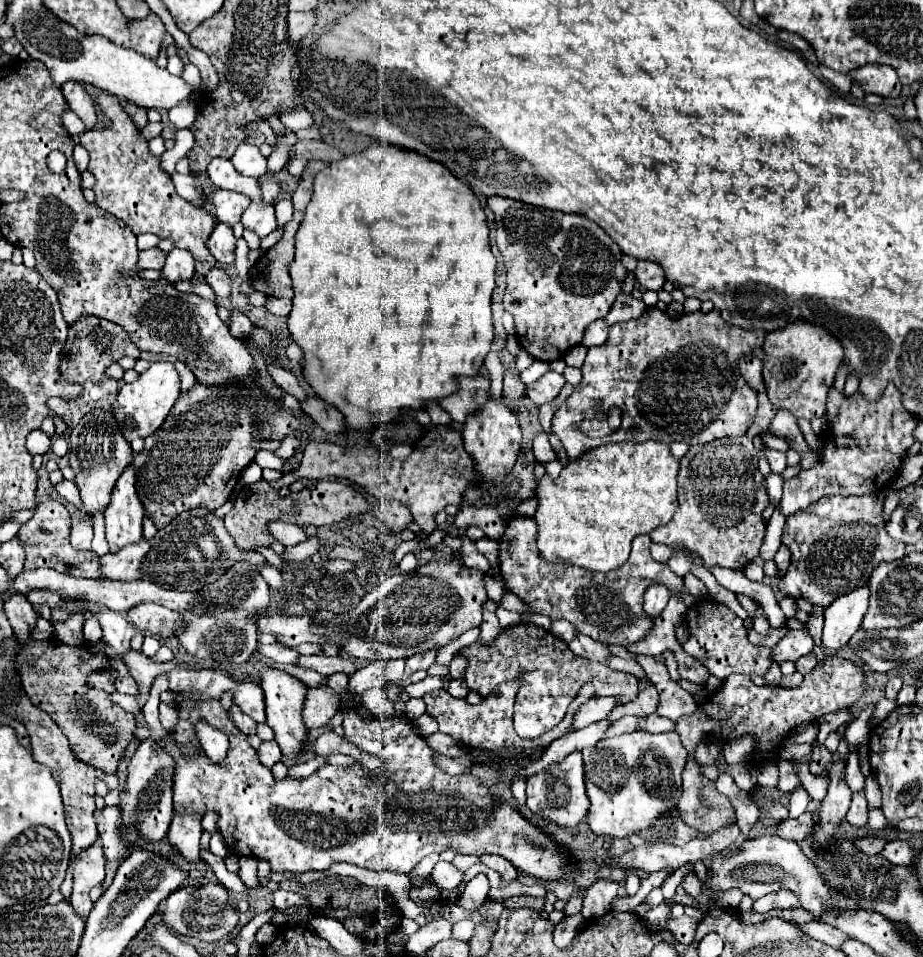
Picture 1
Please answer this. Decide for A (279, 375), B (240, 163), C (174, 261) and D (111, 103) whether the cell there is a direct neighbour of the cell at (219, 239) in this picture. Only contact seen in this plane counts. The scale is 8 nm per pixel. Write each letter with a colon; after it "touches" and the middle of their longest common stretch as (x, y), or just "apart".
A: apart
B: apart
C: apart
D: touches (207, 247)

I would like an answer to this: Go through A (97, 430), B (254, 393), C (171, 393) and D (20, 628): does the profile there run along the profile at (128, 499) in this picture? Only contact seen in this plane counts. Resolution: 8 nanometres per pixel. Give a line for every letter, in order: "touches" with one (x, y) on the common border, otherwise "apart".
A: touches (113, 487)
B: touches (137, 491)
C: apart
D: apart

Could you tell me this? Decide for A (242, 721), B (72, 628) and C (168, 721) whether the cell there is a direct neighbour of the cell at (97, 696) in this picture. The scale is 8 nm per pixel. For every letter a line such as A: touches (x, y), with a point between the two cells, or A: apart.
A: apart
B: touches (67, 643)
C: apart

